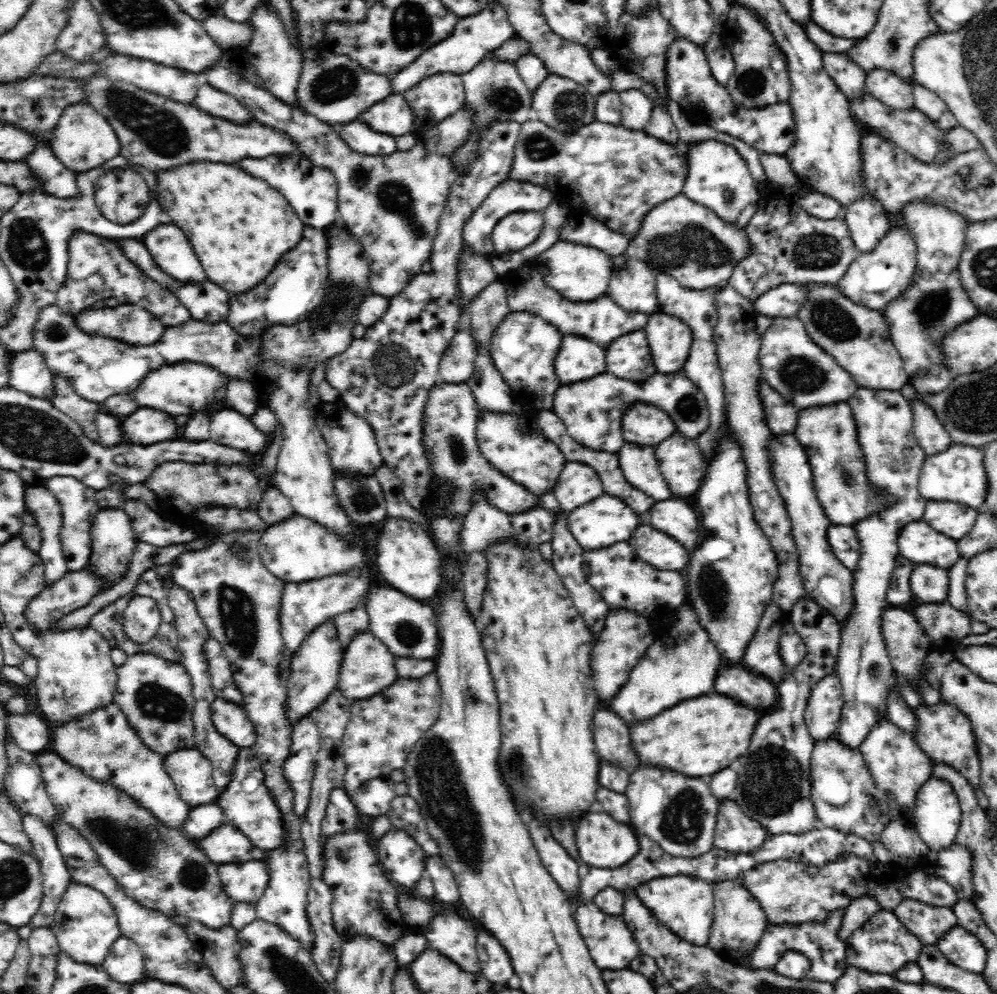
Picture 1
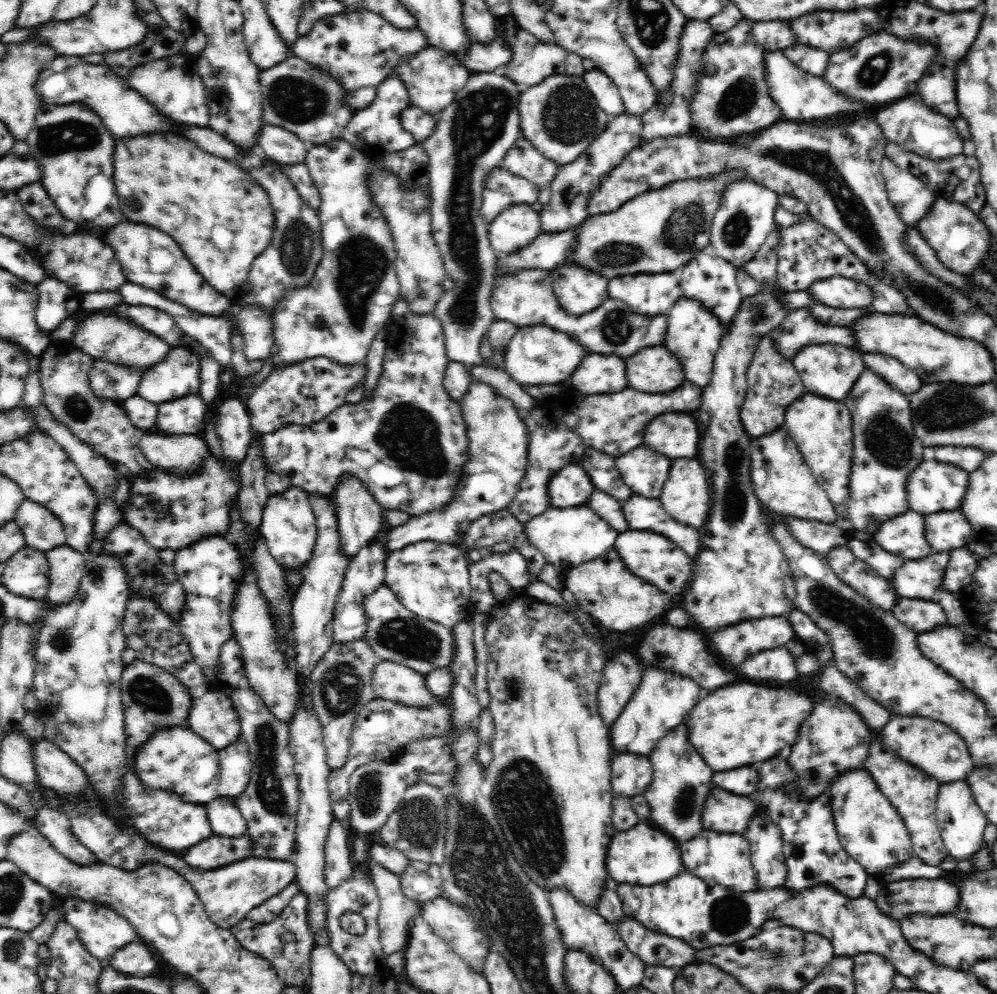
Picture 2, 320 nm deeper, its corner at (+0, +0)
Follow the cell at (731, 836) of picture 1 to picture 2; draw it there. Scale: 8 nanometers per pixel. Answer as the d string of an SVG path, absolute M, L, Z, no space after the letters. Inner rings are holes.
M713 785L703 806L703 829L743 834L758 806L750 796L738 795Z

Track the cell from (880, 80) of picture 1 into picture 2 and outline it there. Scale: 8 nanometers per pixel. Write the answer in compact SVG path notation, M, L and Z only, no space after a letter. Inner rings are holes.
M910 95L893 102L894 104L890 102L890 104L884 104L884 106L877 108L878 124L889 142L900 145L908 152L916 153L917 155L932 160L948 160L950 157L958 156L963 153L964 140L961 140L959 137L953 120L950 119L949 116L938 113L936 110L926 105L926 103L922 101L920 95Z

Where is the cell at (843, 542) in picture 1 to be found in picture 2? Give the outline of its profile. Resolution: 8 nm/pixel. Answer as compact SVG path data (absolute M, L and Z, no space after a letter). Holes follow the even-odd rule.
M783 516L782 521L800 545L822 555L828 554L834 546L844 546L848 542L845 531L835 523L826 524L793 516Z

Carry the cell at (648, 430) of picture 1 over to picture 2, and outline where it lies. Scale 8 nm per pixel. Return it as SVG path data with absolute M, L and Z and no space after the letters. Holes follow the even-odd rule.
M670 412L653 418L643 432L643 444L672 460L694 460L699 454L701 429L688 413Z

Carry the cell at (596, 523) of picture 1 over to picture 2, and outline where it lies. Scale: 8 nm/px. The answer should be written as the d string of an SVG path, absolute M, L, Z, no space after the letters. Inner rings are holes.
M580 505L568 508L551 506L524 523L524 535L528 542L544 555L547 563L554 565L557 571L563 573L610 552L618 532L612 530L602 518L594 514L592 509Z

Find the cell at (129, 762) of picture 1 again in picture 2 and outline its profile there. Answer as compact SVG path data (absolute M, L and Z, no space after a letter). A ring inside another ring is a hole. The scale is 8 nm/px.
M133 753L128 755L129 769L119 798L126 805L126 809L132 811L130 822L146 841L174 853L174 850L185 852L214 836L208 812L203 805L183 802L180 795L172 791L154 790L142 785L140 779L134 775Z

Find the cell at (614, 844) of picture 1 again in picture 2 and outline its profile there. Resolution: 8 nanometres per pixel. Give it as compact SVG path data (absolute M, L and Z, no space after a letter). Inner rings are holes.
M638 823L628 832L618 832L607 851L606 871L616 884L652 886L674 880L687 872L679 842L650 823Z

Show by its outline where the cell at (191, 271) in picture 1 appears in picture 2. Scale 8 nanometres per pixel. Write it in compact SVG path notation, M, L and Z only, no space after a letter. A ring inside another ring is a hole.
M122 222L106 232L105 240L114 249L127 282L155 290L168 300L183 304L203 315L221 316L232 305L225 294L216 291L194 270L180 246L164 232L146 228L146 224Z

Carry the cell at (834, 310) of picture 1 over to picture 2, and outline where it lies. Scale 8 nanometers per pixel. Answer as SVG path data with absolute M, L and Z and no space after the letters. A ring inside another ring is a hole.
M868 354L864 356L864 363L865 367L879 374L886 383L906 396L918 392L925 383L916 372L890 356Z

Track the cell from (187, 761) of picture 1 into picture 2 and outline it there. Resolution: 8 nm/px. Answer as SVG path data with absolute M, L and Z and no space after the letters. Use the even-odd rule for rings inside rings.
M186 726L168 727L167 729L154 732L154 735L150 736L144 744L140 744L138 748L132 751L134 775L140 779L142 785L146 785L150 789L172 791L180 795L183 802L205 806L219 797L216 785L219 772L218 752L219 749L214 748L214 746L200 738L200 736L196 735L194 731Z

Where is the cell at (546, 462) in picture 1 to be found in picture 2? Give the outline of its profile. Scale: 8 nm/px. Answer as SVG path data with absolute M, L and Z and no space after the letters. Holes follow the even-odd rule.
M479 381L470 384L460 402L460 410L466 425L470 460L463 467L461 480L454 492L456 495L440 510L411 516L406 524L387 528L385 547L388 552L422 540L454 545L462 535L460 524L470 524L482 515L509 508L528 464L528 429L518 414L520 410L490 385Z

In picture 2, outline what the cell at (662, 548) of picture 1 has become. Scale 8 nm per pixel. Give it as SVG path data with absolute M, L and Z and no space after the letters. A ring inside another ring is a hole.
M627 530L622 532L616 540L614 550L626 569L634 576L642 576L650 585L654 584L662 592L677 596L685 588L688 588L693 575L695 559L684 554L672 540L666 540L664 536L658 536L654 532L636 532Z

